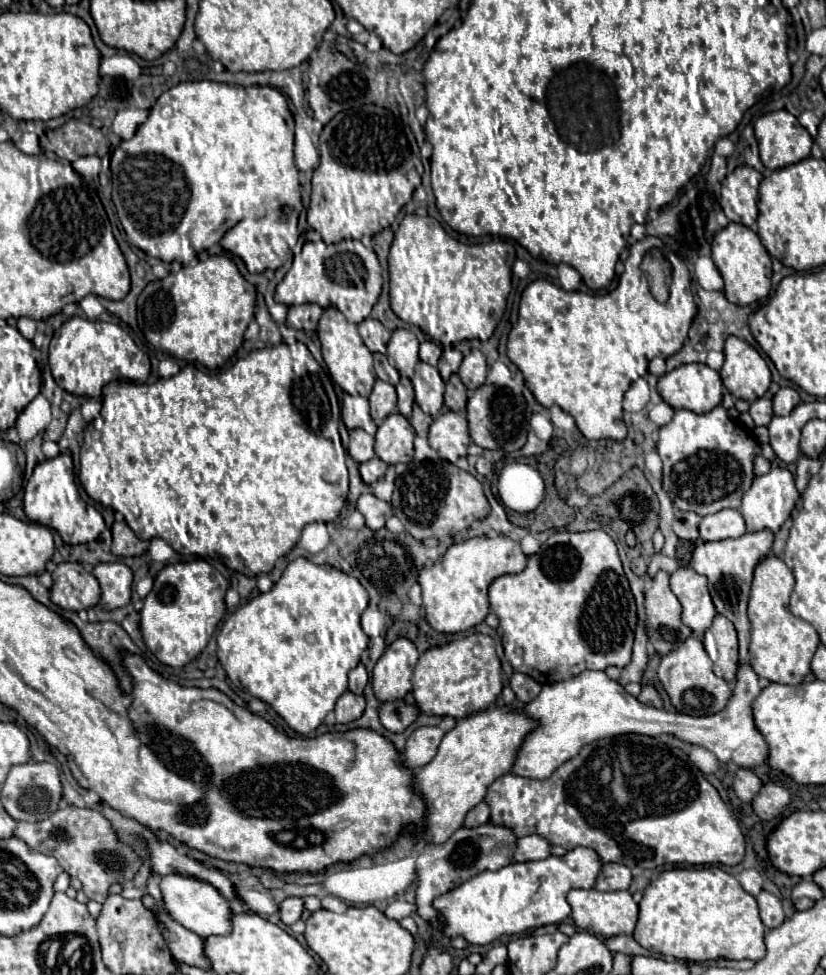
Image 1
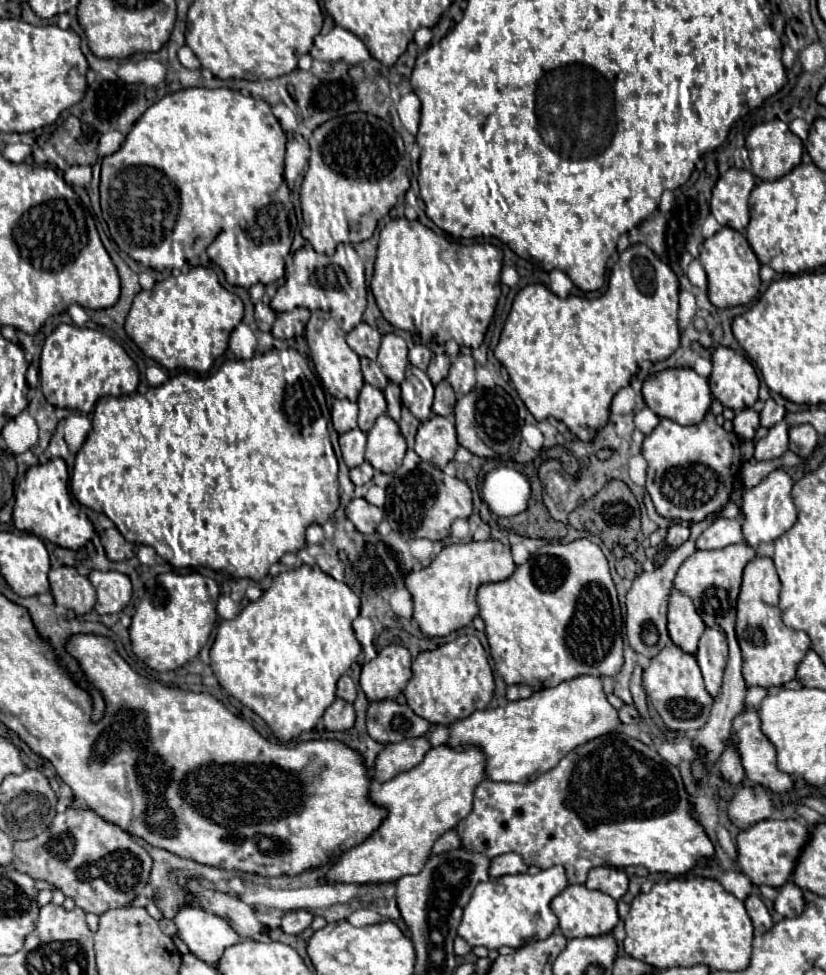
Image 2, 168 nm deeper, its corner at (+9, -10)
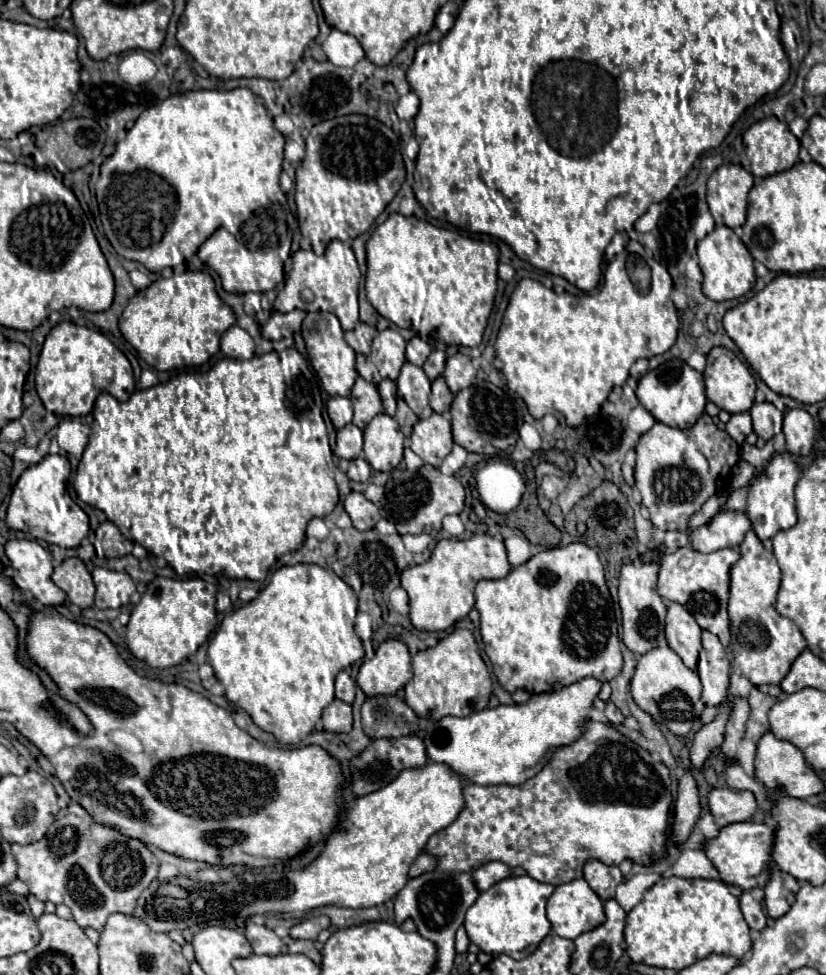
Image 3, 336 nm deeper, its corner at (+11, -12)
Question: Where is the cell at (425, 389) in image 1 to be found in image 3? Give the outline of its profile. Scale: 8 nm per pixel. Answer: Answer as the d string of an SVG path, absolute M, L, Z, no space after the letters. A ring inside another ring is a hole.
M404 363L404 367L400 369L400 375L396 379L396 385L398 385L398 397L402 397L420 419L428 417L432 413L432 409L428 405L430 379L426 377L422 367Z

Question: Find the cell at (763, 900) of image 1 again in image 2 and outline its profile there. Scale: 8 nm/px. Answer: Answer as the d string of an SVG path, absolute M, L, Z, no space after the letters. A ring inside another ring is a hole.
M750 895L746 899L746 911L748 911L748 915L752 919L752 925L758 933L766 933L766 931L772 929L772 925L774 925L772 917L770 917L766 905L760 901L758 895Z

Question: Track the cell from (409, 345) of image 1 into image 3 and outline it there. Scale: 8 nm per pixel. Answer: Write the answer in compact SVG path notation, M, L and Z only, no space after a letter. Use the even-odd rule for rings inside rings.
M384 329L372 341L372 353L369 359L378 367L382 377L396 379L400 367L406 361L404 349L406 349L406 341L402 339L402 335L394 329Z

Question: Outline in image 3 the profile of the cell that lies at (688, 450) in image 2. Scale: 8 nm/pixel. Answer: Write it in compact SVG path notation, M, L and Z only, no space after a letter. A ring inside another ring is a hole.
M706 413L688 429L654 423L654 427L646 431L636 445L634 467L636 489L642 495L642 505L650 513L650 521L664 531L686 531L688 519L708 501L708 497L718 493L718 485L724 485L730 475L730 467L740 459L738 453L740 447L734 439L726 431L720 431Z

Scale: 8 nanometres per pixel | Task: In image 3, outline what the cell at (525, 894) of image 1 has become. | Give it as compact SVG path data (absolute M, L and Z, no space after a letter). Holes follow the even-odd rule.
M528 875L498 881L488 891L482 891L474 905L466 911L464 927L470 941L476 943L484 953L508 955L512 959L528 957L550 933L550 921L544 917L544 905L552 891L552 885L540 883Z

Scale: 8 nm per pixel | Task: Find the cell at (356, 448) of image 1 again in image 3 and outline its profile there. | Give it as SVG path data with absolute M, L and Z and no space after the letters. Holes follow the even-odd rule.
M348 423L338 431L334 453L346 461L362 457L362 431L354 423Z

